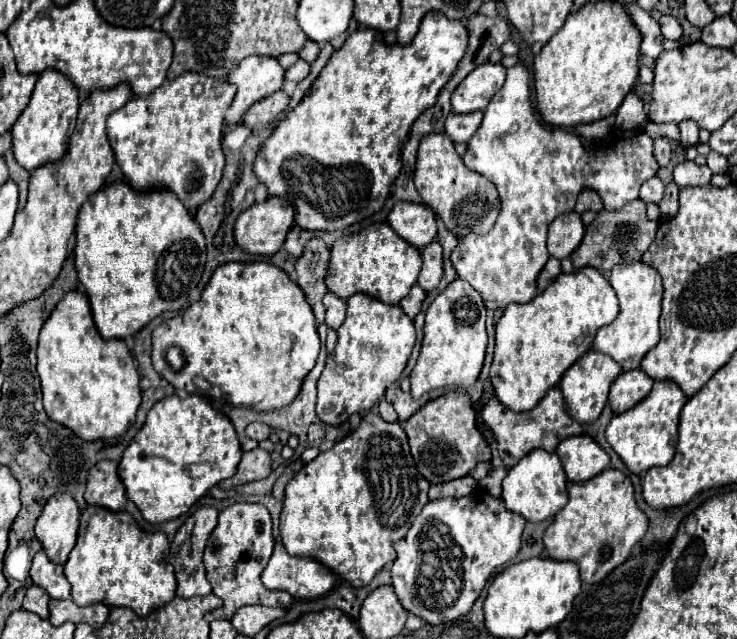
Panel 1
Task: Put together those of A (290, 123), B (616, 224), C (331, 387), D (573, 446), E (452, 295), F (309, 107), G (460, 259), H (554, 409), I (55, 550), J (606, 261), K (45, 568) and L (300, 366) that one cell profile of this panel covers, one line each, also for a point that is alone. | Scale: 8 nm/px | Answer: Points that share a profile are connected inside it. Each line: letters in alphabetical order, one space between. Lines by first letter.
A F
B J
C
D
E
G
H
I
K
L

